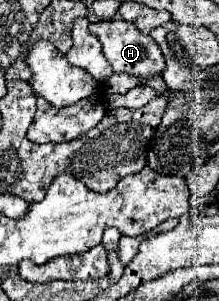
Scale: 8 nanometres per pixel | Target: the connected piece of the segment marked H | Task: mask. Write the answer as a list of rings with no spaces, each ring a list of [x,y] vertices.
[[[125,20],[95,22],[89,26],[89,32],[101,40],[103,54],[109,60],[115,74],[131,74],[131,76],[141,78],[141,80],[151,80],[157,74],[163,74],[165,58],[163,58],[159,46],[153,42],[151,36],[141,34],[141,30],[131,26],[131,22],[125,22]]]

